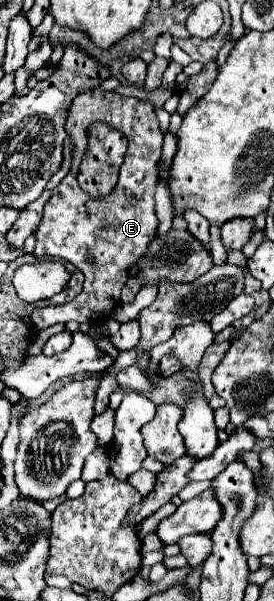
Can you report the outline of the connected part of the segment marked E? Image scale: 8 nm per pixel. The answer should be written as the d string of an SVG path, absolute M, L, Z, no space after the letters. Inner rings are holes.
M92 89L86 91L82 95L78 95L70 107L68 113L68 121L66 121L66 131L72 135L74 141L74 159L72 159L72 169L70 173L60 181L60 185L52 191L52 197L48 199L46 207L44 207L44 219L36 229L36 249L34 253L42 253L43 256L59 257L60 259L68 259L72 261L82 273L84 273L84 291L70 302L62 305L50 305L32 311L30 321L34 325L36 331L42 331L54 323L68 323L68 321L78 321L78 323L90 323L90 325L98 325L102 321L108 319L108 315L120 305L120 291L124 287L124 283L128 281L128 267L138 261L140 255L144 255L148 251L150 241L156 237L156 227L158 227L158 219L154 213L154 191L158 185L158 161L160 161L160 151L162 151L162 139L164 135L158 129L158 119L156 119L156 111L150 103L138 101L134 97L120 97L114 91L102 91ZM96 121L104 121L110 127L120 129L126 139L128 139L128 151L124 157L124 163L120 167L120 177L118 183L114 187L114 191L104 197L104 199L92 199L88 197L78 181L78 167L88 151L88 129L92 123Z

